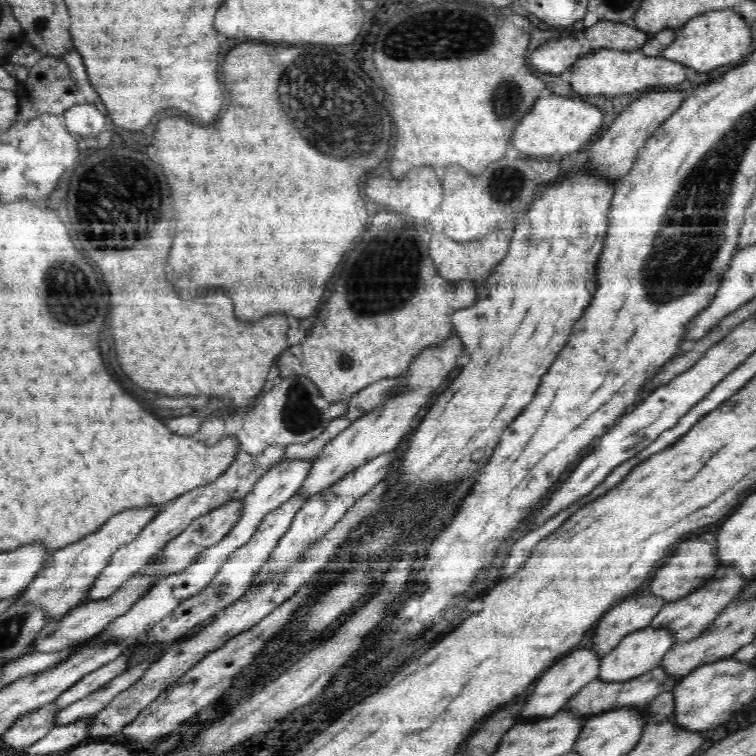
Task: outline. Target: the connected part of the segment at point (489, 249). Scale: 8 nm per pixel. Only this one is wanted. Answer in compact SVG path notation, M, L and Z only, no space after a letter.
M509 227L494 229L494 232L485 234L479 239L462 244L456 242L452 238L448 238L446 234L434 234L432 242L430 242L430 257L432 257L434 267L437 272L451 281L471 280L477 282L482 278L490 276L492 269L506 257L510 242Z

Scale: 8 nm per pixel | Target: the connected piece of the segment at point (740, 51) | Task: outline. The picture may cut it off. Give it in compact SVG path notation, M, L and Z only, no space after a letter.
M712 9L694 15L675 34L675 40L663 50L662 56L680 62L686 68L694 68L696 72L709 72L719 66L740 63L748 55L752 41L748 21L734 9Z

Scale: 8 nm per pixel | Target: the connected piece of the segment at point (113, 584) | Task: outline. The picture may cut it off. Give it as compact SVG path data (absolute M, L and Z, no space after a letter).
M287 445L268 446L262 454L253 456L248 452L240 449L236 454L236 460L230 464L228 470L224 474L218 476L216 482L212 484L202 485L188 491L186 494L177 496L163 506L161 512L141 531L138 538L132 542L122 545L110 559L110 562L104 567L100 576L95 580L94 586L88 592L88 598L84 602L106 599L112 596L124 582L132 578L154 555L158 555L160 550L172 540L177 534L180 534L186 527L200 516L206 515L216 508L222 508L223 504L238 499L244 498L248 492L254 489L256 482L267 474L286 453Z

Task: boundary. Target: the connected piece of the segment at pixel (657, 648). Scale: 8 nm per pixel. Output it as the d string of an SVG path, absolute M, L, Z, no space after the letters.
M652 628L631 632L626 635L612 652L601 657L599 661L598 679L604 683L621 683L622 681L636 678L661 663L662 657L676 644L673 635L665 628Z

